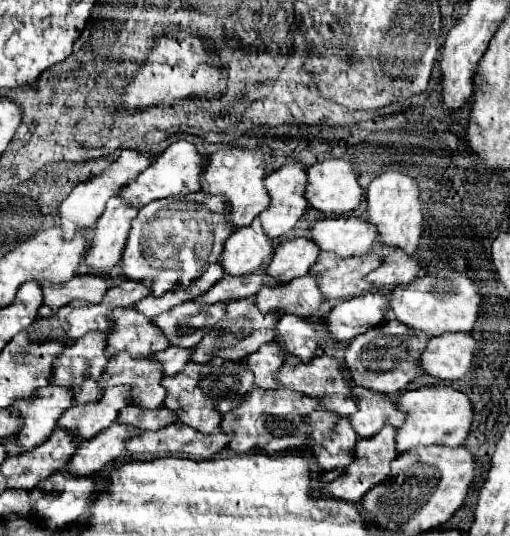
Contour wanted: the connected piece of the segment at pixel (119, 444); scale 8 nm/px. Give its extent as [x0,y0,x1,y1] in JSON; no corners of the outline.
[68,423,130,475]

